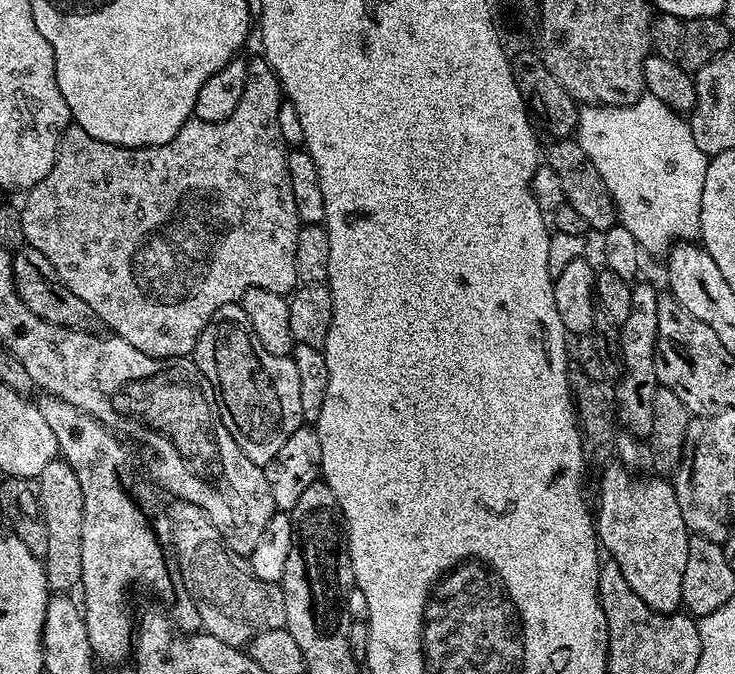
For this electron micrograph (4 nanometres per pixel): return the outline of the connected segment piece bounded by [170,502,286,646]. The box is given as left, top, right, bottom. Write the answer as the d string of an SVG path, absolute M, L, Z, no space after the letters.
M183 502L177 505L173 512L171 509L170 519L174 525L174 537L176 536L176 552L180 555L181 568L178 568L178 572L182 577L183 591L194 602L194 606L198 606L203 631L227 644L244 646L259 632L285 627L286 602L283 587L280 584L262 582L256 577L249 570L247 559L228 549L228 545L202 509Z

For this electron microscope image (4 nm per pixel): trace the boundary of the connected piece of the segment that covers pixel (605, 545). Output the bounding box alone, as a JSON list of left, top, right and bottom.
[594,462,690,612]

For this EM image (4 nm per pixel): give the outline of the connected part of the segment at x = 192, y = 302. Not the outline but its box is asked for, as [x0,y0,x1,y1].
[20,58,302,360]

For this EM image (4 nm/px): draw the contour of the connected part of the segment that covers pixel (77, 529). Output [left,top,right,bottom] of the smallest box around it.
[38,458,82,594]

